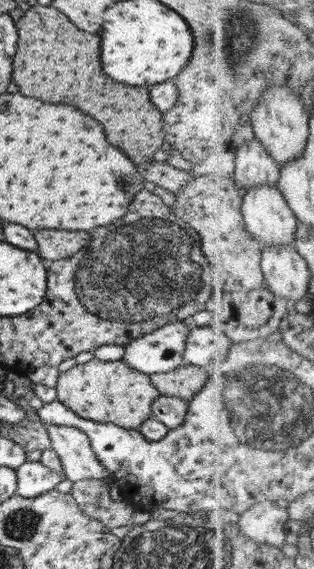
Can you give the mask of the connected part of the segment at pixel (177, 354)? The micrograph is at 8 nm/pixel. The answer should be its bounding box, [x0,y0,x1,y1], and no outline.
[122,321,197,376]

